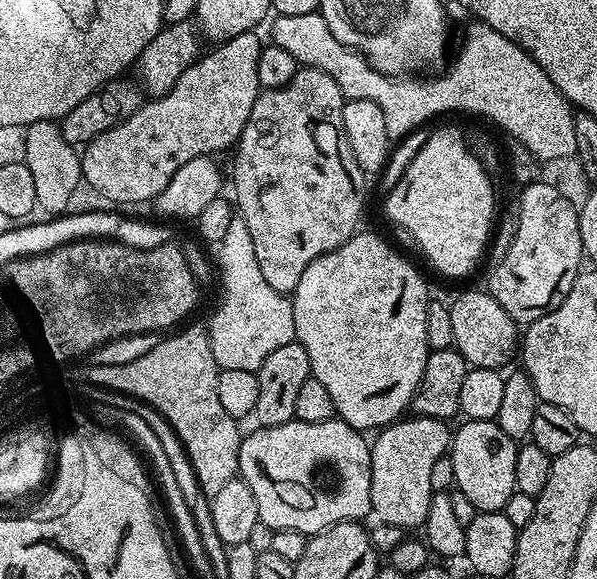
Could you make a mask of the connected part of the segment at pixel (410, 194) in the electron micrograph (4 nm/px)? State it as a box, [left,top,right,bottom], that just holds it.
[386,129,494,279]

